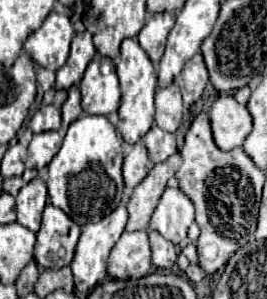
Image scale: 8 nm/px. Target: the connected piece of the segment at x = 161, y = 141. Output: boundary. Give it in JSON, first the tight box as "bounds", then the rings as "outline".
{"bounds":[142,126,176,162],"outline":[[[152,126],[150,132],[142,138],[144,146],[148,148],[150,160],[152,162],[164,162],[166,158],[170,158],[172,154],[176,154],[176,138],[174,134],[160,130],[158,126]]]}

